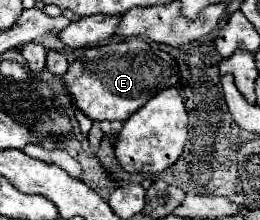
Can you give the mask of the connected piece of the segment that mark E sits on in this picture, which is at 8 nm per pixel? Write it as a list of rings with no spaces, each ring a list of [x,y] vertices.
[[[126,39],[122,43],[108,43],[88,47],[64,73],[64,87],[72,103],[92,121],[126,121],[148,99],[162,89],[178,83],[178,71],[170,55],[162,53],[158,45],[142,39]]]

